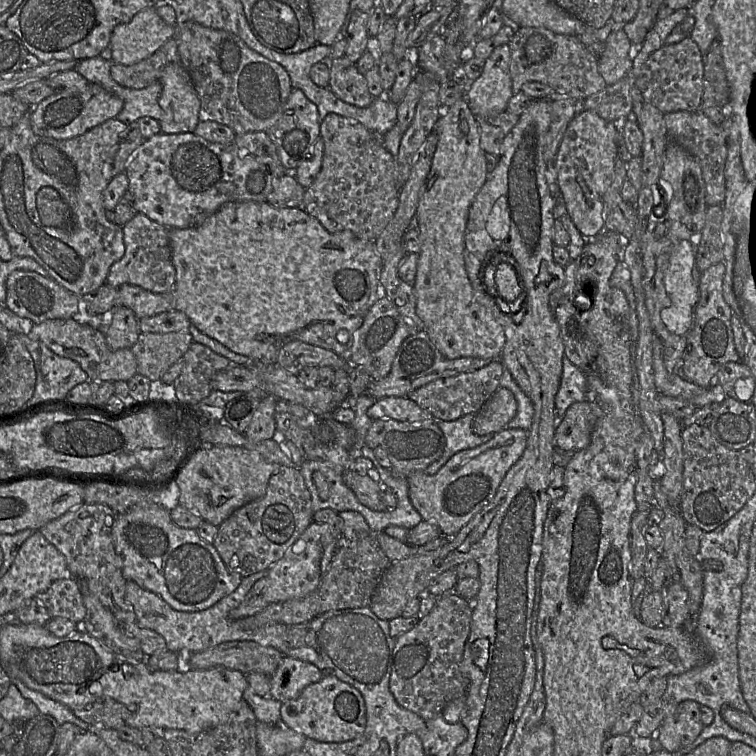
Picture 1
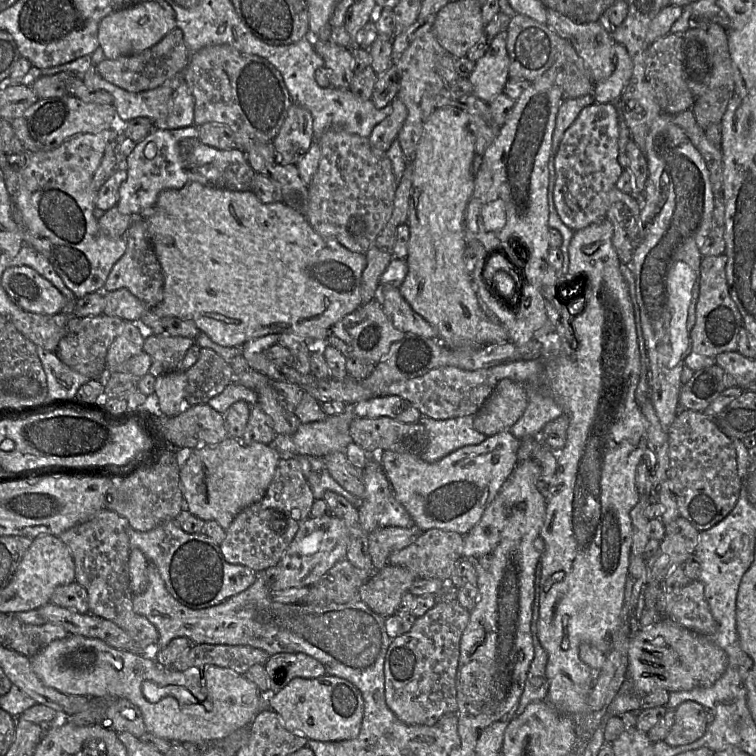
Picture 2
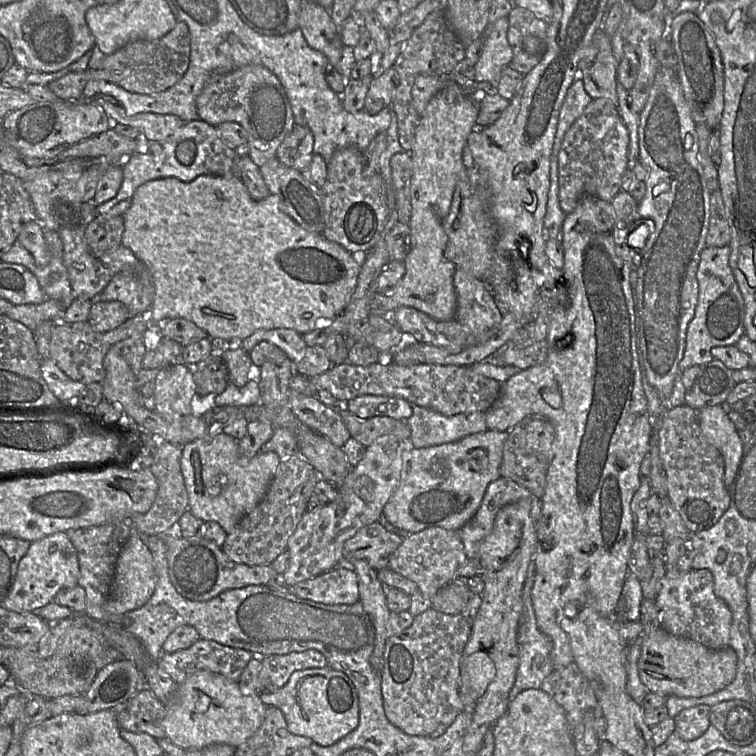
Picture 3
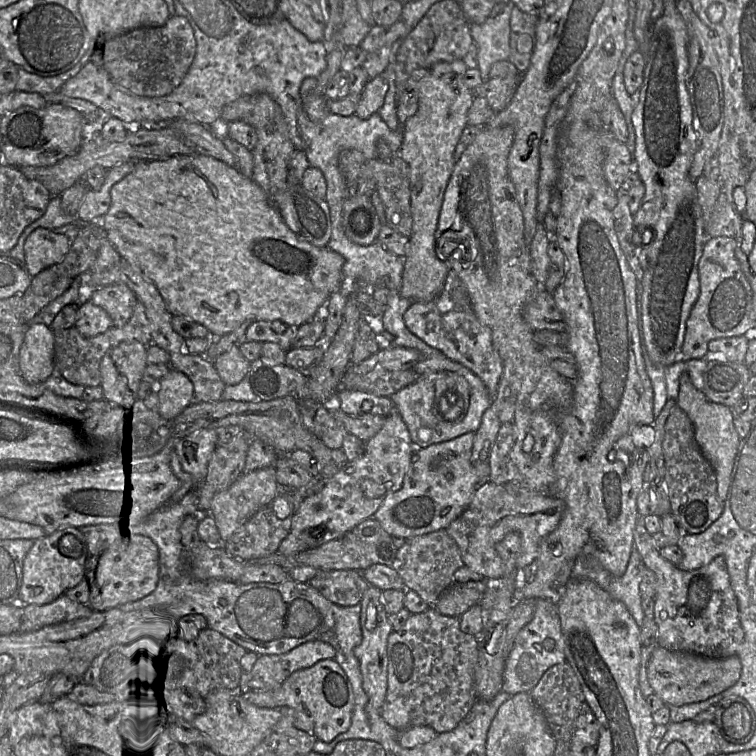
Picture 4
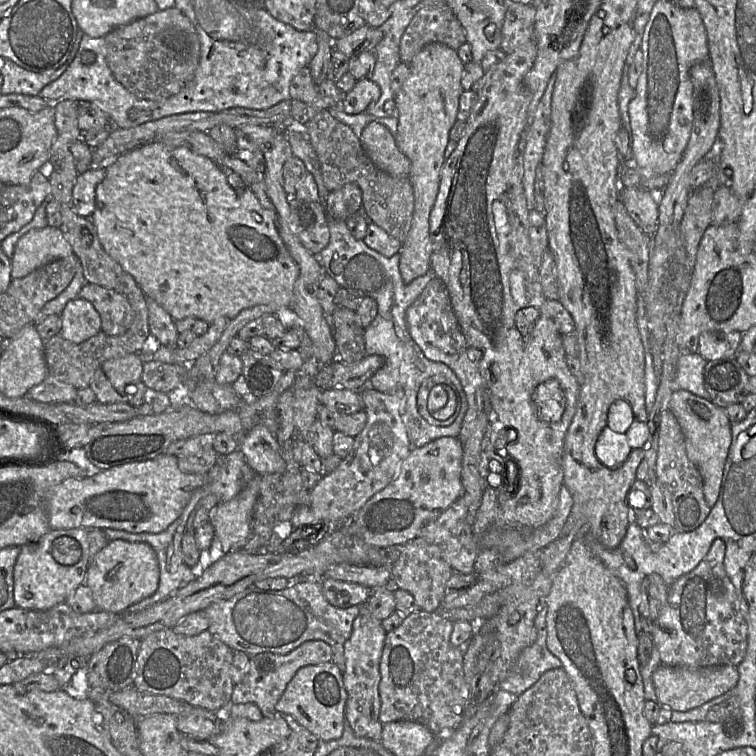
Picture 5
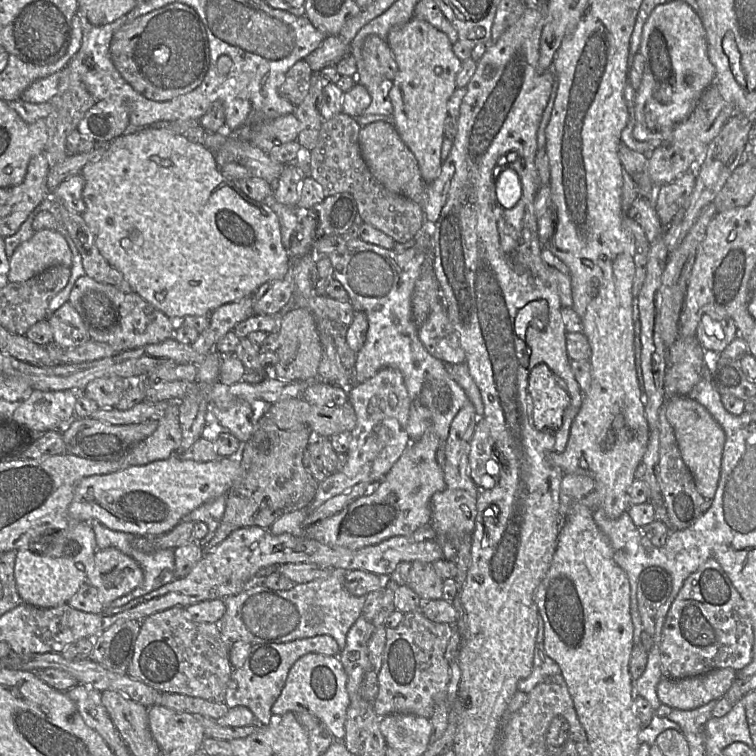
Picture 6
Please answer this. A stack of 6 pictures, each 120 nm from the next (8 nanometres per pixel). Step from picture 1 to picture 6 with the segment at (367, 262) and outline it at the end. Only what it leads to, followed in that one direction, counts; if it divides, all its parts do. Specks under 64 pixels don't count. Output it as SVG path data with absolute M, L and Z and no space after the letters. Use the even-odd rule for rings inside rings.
M147 126L132 133L124 133L108 142L101 157L87 163L82 168L80 175L85 180L82 197L86 205L85 211L81 215L94 234L99 252L112 267L123 275L133 292L173 321L179 322L187 316L209 316L222 305L253 295L264 283L283 279L291 266L291 259L282 245L278 217L269 203L249 198L232 180L223 176L210 150L201 144L190 141L181 134L154 126Z

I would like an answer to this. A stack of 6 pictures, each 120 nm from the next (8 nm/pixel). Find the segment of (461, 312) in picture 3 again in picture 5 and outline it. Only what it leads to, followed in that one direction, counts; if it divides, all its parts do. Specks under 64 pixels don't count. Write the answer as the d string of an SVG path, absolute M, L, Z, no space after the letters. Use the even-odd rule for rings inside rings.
M433 277L417 300L406 310L406 323L409 334L420 347L424 355L435 362L449 366L458 377L467 399L467 411L464 415L458 439L464 444L474 431L475 420L480 412L491 412L490 394L479 371L479 361L472 361L467 353L469 347L456 315L453 311L448 290L437 277Z

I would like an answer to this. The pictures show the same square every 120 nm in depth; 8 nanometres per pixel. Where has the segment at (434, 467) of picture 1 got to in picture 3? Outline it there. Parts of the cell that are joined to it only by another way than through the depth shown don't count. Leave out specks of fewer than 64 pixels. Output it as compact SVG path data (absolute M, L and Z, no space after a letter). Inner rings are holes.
M412 405L412 415L406 420L411 430L408 445L425 448L456 442L468 435L487 429L485 413L460 413L444 416L434 410Z

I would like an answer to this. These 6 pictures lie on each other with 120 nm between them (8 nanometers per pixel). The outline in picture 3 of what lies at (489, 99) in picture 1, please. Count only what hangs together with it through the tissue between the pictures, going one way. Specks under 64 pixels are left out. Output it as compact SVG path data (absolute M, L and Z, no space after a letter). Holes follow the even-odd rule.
M508 17L498 19L483 37L481 55L473 67L475 81L487 81L496 91L501 79L503 68L512 60L513 53L509 44L507 33L509 28Z

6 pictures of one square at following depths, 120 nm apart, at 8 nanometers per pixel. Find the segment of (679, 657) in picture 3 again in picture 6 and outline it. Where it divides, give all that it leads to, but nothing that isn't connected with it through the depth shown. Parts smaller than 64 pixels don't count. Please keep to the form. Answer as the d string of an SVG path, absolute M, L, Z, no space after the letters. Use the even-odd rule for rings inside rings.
M717 668L681 679L662 677L657 695L661 704L672 709L691 710L725 696L737 675L738 671L732 668Z

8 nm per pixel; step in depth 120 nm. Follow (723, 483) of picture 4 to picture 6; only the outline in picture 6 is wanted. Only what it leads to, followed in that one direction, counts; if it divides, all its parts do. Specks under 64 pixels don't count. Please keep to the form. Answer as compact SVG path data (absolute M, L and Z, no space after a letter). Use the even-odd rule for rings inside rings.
M674 396L665 403L666 417L674 429L683 461L692 473L703 497L702 512L712 505L718 487L725 433L707 409L691 396Z

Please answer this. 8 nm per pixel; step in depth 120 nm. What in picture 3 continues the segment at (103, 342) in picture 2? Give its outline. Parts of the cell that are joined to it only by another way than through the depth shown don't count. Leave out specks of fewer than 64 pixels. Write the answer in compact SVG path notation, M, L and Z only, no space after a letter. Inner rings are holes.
M143 313L127 319L117 328L105 333L95 332L87 321L75 323L55 321L50 337L49 357L72 380L85 385L93 382L102 383L106 376L103 360L109 348L124 339L142 336L149 327L147 314Z

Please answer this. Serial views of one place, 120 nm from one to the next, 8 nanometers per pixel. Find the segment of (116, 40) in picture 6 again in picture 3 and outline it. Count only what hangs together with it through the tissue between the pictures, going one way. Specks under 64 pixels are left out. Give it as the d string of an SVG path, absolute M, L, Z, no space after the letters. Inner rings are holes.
M178 20L174 29L162 38L153 41L130 41L116 52L106 55L99 68L68 73L50 82L47 87L64 101L81 101L85 85L91 80L111 82L133 93L159 93L172 87L183 77L189 62L189 28L185 22Z

